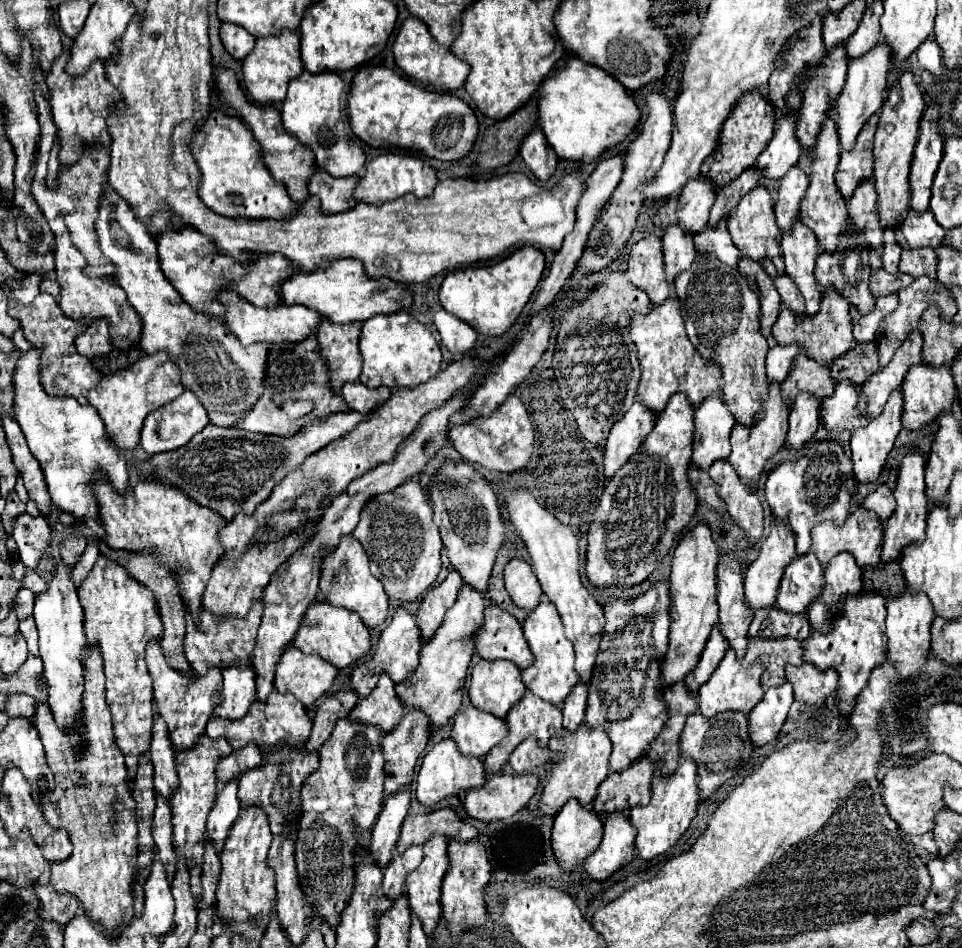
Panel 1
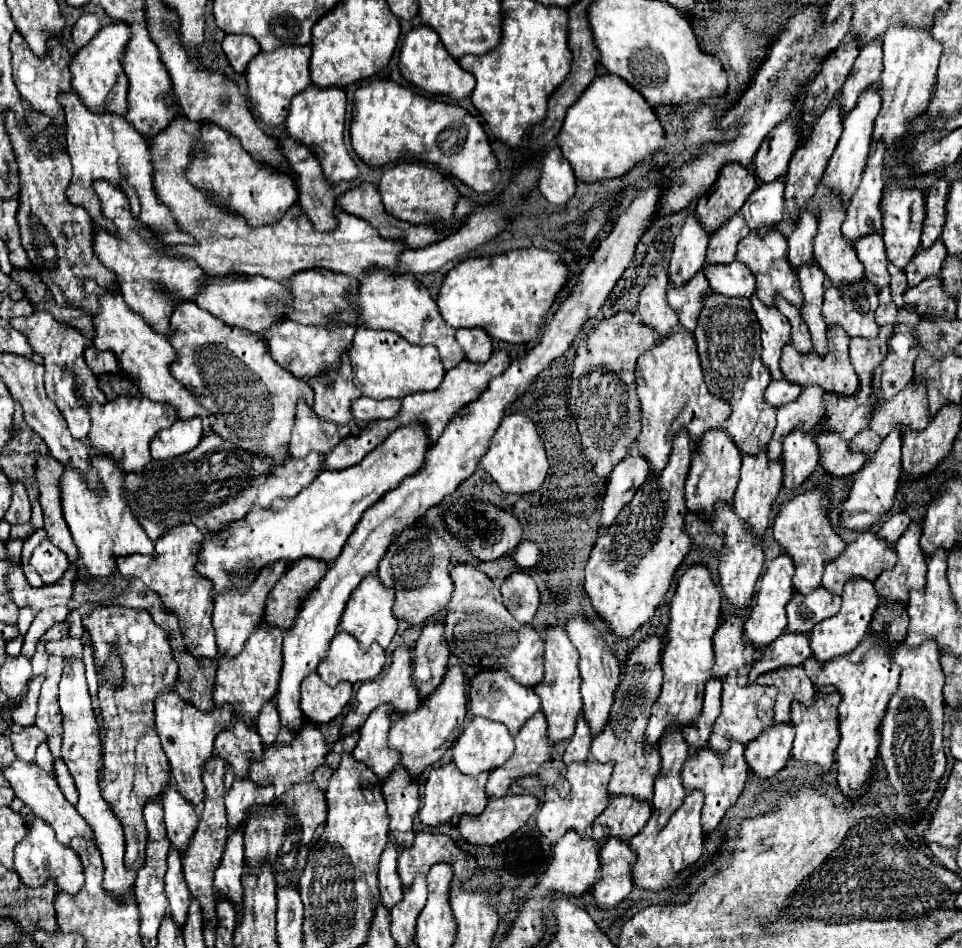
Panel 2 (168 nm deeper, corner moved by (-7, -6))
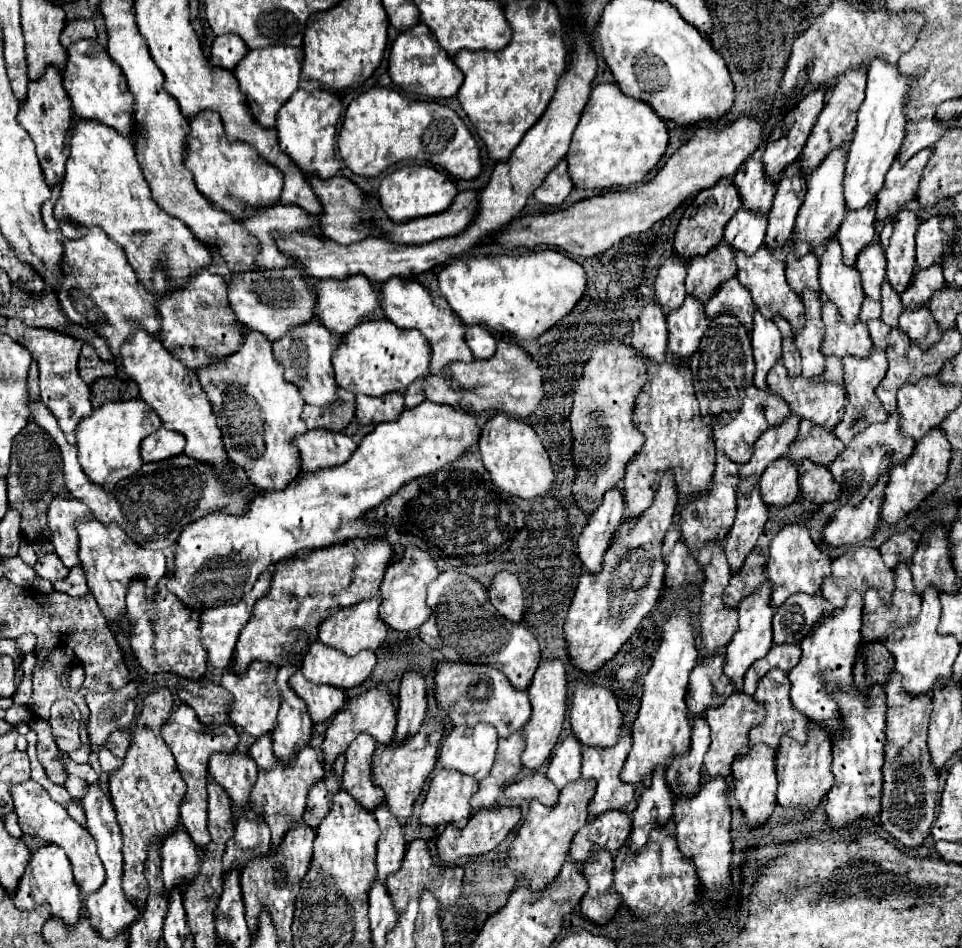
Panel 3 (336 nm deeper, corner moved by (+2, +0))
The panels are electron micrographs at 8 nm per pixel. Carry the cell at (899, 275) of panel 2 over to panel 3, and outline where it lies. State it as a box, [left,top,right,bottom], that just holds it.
[881,280,903,328]

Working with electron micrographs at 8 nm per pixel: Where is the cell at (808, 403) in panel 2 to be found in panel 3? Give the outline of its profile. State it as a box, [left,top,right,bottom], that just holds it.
[739,414,799,496]

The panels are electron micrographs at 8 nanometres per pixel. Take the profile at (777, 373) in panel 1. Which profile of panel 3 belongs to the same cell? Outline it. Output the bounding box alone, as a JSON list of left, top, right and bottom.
[763,390,789,426]

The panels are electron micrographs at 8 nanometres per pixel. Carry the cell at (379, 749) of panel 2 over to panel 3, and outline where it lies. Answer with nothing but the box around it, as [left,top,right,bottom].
[343,734,383,810]

